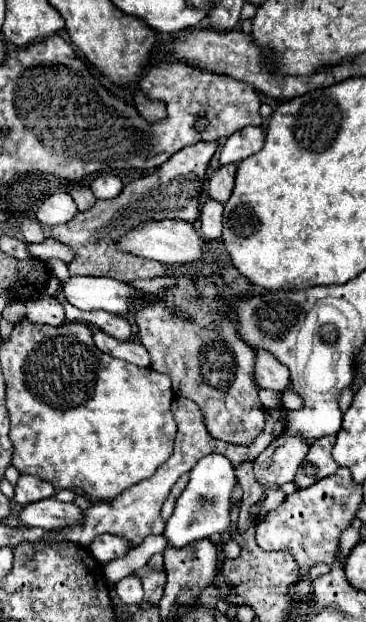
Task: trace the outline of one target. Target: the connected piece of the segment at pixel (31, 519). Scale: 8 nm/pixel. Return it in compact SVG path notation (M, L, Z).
M48 497L26 505L20 513L20 519L26 527L60 531L60 527L72 527L72 523L80 523L80 515L84 515L84 511L74 503L62 503L56 497Z

